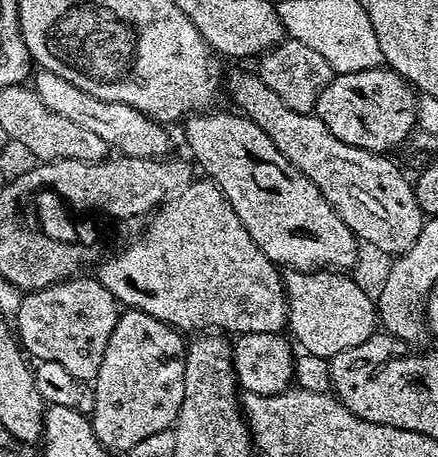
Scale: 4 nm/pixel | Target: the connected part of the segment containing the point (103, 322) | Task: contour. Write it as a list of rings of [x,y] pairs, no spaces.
[[[76,275],[74,278],[63,279],[59,283],[51,284],[47,288],[39,291],[28,291],[23,296],[24,300],[19,304],[19,328],[17,324],[17,336],[21,341],[22,347],[26,349],[36,361],[48,360],[49,362],[59,362],[61,366],[65,366],[65,370],[69,374],[73,374],[77,378],[91,382],[94,381],[97,370],[101,366],[101,358],[105,358],[105,346],[109,346],[109,338],[115,329],[115,323],[119,321],[120,309],[117,307],[115,295],[107,289],[106,283],[102,279],[90,280],[87,276]]]

